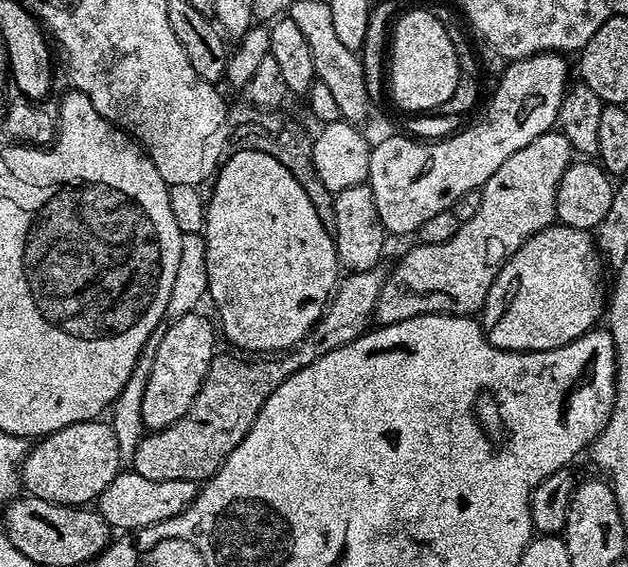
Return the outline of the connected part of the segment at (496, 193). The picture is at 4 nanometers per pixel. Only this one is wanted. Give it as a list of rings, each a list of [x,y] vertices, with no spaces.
[[[549,131],[538,135],[538,139],[534,139],[534,143],[526,143],[526,147],[522,147],[522,151],[514,151],[514,155],[510,155],[510,159],[506,159],[506,163],[502,163],[502,167],[498,167],[498,171],[494,171],[494,175],[490,175],[490,179],[480,189],[482,195],[482,203],[478,207],[478,211],[470,219],[460,222],[458,231],[450,239],[446,239],[446,243],[434,243],[433,245],[413,244],[414,247],[401,259],[396,265],[393,273],[389,272],[384,279],[384,286],[378,295],[378,303],[376,304],[376,312],[374,321],[377,326],[393,325],[402,319],[414,319],[418,315],[426,315],[427,313],[449,313],[450,315],[458,315],[459,317],[472,317],[479,314],[484,307],[484,300],[490,291],[490,287],[494,283],[494,279],[498,275],[498,271],[502,271],[502,267],[514,255],[514,251],[518,251],[518,247],[522,247],[522,243],[526,243],[526,239],[530,239],[538,231],[542,231],[547,225],[556,221],[556,192],[558,191],[558,183],[562,179],[562,175],[566,171],[566,167],[572,164],[574,160],[574,152],[572,145],[567,141],[567,137],[561,131]]]

